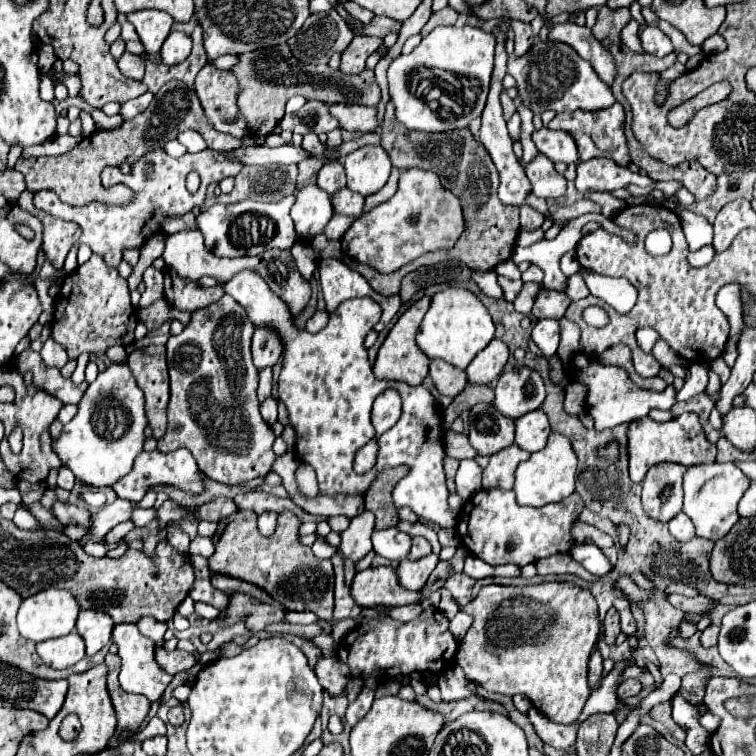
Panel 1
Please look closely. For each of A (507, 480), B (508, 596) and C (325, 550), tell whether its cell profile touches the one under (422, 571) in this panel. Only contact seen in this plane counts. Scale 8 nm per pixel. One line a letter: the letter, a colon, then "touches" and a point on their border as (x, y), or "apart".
A: apart
B: apart
C: apart

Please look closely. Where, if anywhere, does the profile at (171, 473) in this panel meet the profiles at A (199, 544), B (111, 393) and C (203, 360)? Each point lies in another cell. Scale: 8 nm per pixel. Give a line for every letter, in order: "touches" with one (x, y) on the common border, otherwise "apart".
A: apart
B: touches (130, 469)
C: touches (189, 453)

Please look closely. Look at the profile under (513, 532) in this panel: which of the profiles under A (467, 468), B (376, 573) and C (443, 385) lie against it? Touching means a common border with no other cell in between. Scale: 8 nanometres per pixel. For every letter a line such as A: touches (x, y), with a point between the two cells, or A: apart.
A: touches (473, 494)
B: apart
C: apart

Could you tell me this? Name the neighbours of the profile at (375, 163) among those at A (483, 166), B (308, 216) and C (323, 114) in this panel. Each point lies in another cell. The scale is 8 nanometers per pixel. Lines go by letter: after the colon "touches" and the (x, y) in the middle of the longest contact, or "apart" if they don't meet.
A: touches (385, 151)
B: apart
C: apart

